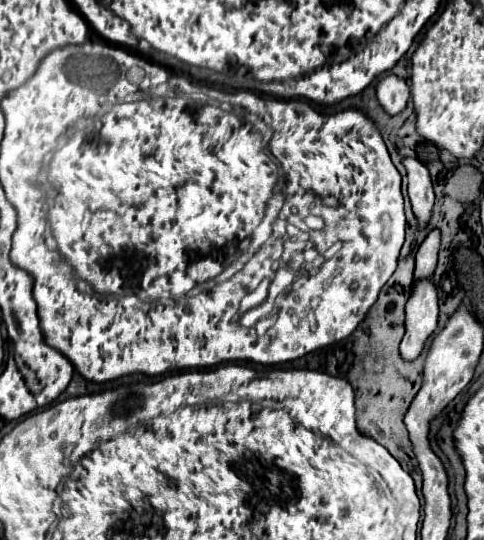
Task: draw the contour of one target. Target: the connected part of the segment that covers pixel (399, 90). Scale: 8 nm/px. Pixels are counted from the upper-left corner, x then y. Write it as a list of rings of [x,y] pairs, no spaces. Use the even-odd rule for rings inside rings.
[[[388,74],[378,82],[376,96],[378,96],[378,102],[384,106],[384,110],[394,116],[404,110],[408,98],[410,98],[410,88],[402,78]]]

